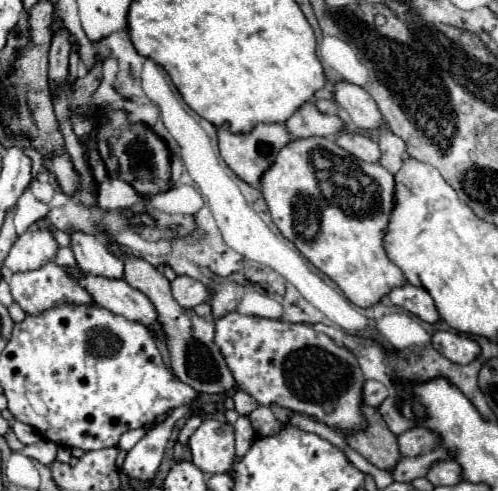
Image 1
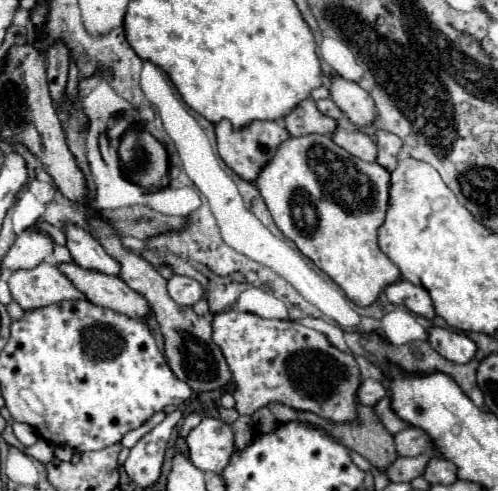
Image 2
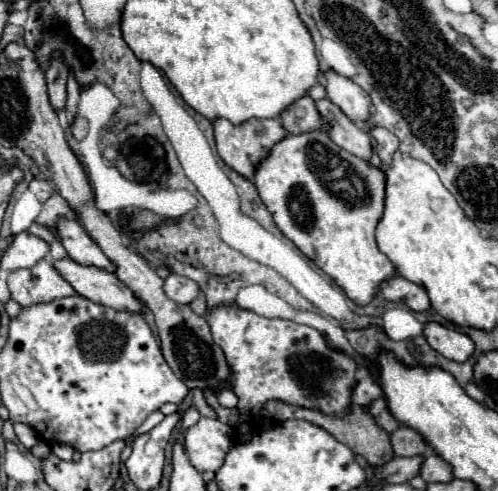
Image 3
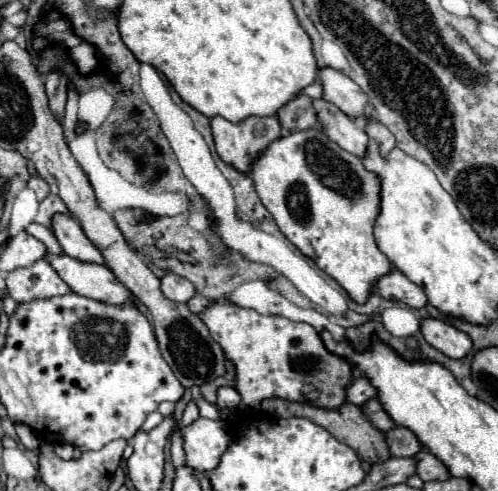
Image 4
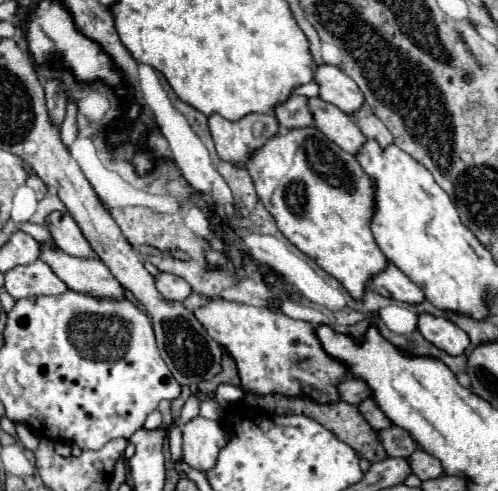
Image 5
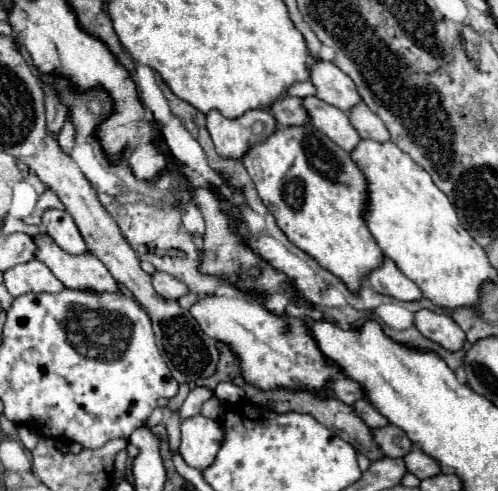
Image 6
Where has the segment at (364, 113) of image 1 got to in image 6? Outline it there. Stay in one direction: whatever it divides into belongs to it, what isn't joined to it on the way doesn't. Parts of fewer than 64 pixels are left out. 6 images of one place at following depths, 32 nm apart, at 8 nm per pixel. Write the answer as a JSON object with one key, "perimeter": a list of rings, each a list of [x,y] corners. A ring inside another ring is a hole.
{"perimeter":[[[314,60],[310,64],[310,82],[316,86],[316,98],[340,108],[350,110],[360,102],[356,86],[336,64],[326,60]]]}

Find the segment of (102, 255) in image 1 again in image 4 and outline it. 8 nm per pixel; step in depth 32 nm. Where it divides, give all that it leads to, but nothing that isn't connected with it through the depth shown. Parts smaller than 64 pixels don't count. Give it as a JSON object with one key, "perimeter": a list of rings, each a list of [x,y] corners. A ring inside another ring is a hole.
{"perimeter":[[[54,214],[52,216],[52,232],[68,256],[72,256],[76,260],[84,260],[84,262],[104,264],[100,252],[84,236],[80,224],[70,214]]]}

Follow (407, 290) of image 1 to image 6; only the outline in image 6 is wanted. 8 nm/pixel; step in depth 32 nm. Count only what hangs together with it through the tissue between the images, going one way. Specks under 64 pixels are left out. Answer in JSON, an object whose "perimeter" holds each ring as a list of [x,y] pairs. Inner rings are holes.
{"perimeter":[[[384,258],[378,268],[368,272],[366,282],[376,292],[386,294],[386,296],[394,296],[396,300],[418,300],[418,298],[422,298],[420,288],[412,280],[408,280],[390,258]]]}

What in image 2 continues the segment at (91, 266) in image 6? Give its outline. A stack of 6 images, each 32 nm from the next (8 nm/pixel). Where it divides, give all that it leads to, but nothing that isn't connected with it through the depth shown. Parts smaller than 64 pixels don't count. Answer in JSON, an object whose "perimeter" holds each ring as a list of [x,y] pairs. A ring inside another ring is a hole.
{"perimeter":[[[62,262],[58,264],[58,268],[68,280],[72,280],[72,284],[76,284],[76,288],[80,288],[80,292],[84,292],[84,296],[92,304],[110,308],[126,316],[146,318],[150,314],[148,302],[132,288],[128,288],[118,276],[104,276],[104,272],[88,272],[76,262]]]}

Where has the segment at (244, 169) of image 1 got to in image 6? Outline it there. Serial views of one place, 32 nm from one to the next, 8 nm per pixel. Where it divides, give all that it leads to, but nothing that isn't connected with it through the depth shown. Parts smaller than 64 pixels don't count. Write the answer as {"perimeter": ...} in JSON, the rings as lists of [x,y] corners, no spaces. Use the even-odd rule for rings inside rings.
{"perimeter":[[[262,108],[248,110],[238,118],[224,118],[218,110],[210,110],[206,128],[220,156],[240,158],[252,144],[266,140],[276,130],[276,120]]]}

